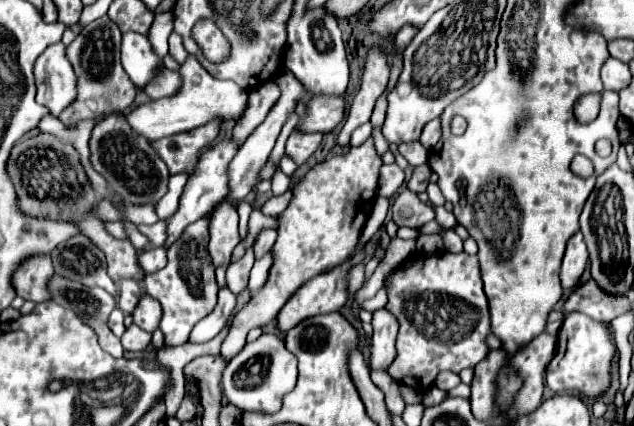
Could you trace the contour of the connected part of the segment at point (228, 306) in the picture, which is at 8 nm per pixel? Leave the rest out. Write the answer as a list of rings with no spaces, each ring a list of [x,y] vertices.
[[[221,287],[219,289],[219,303],[217,307],[205,317],[201,319],[195,329],[191,331],[189,341],[191,343],[205,343],[211,341],[229,321],[229,317],[233,317],[233,309],[235,309],[235,295],[231,293],[229,287]]]

